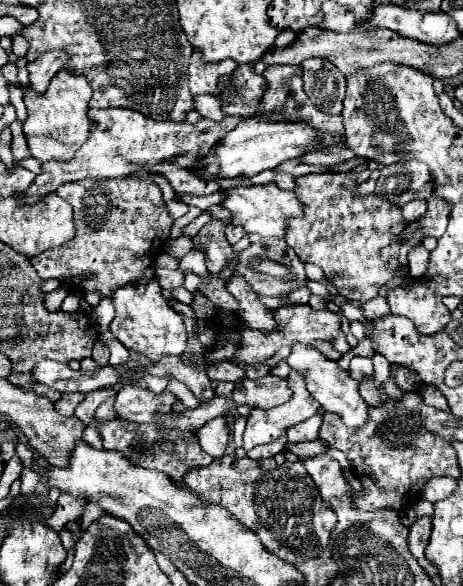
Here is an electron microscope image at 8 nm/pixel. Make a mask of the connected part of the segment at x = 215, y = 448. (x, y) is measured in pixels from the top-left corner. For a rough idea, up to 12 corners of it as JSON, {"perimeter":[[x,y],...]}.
{"perimeter":[[216,417],[196,431],[202,449],[224,457],[228,419]]}

